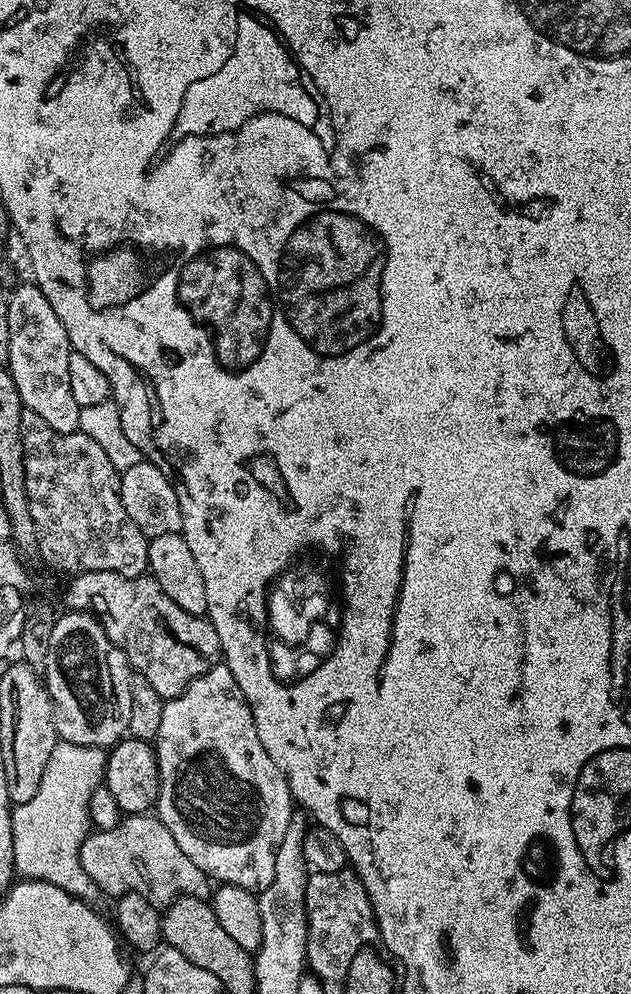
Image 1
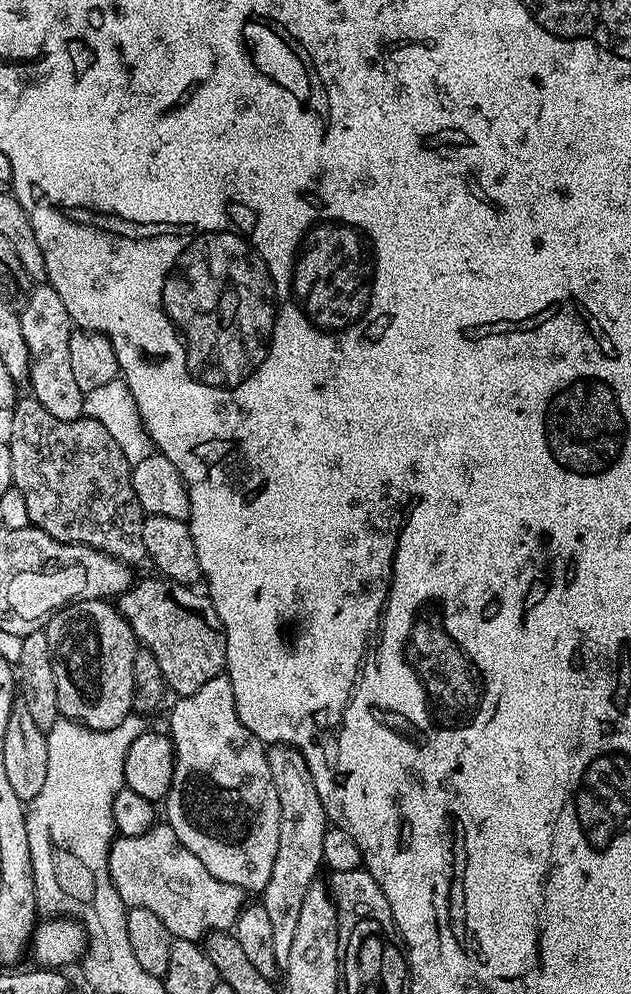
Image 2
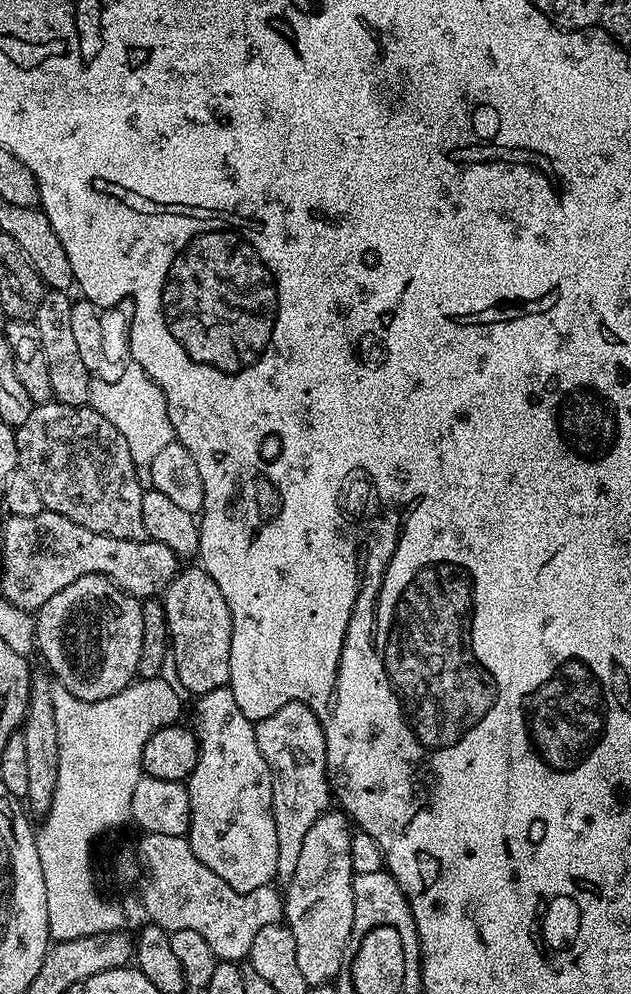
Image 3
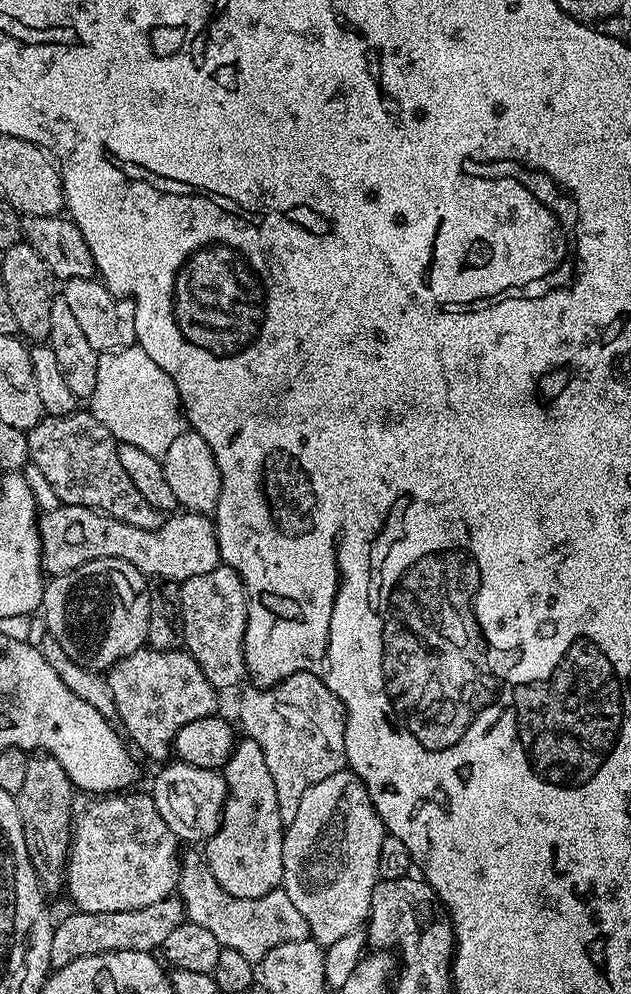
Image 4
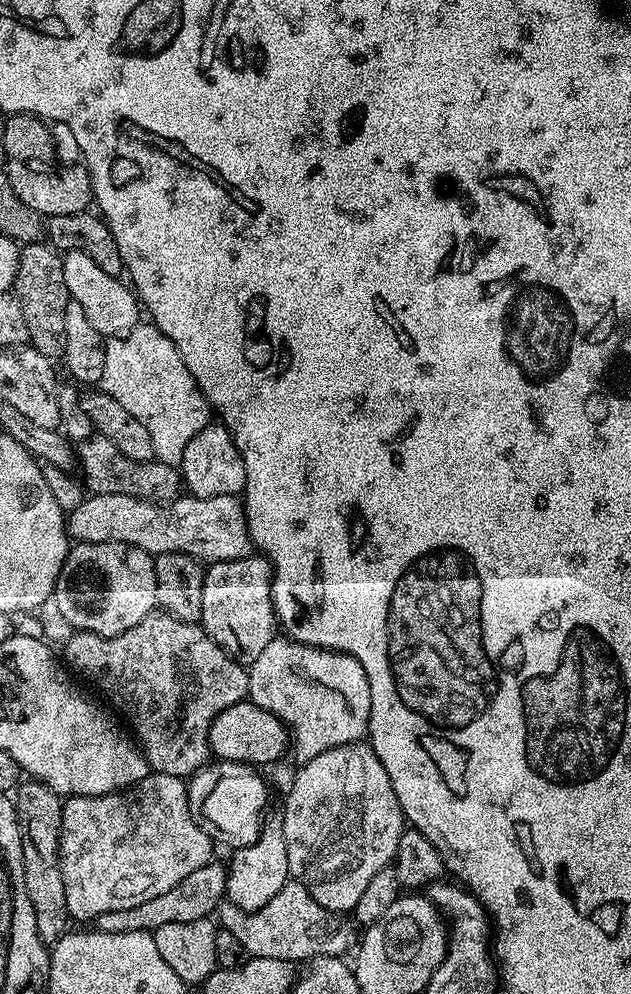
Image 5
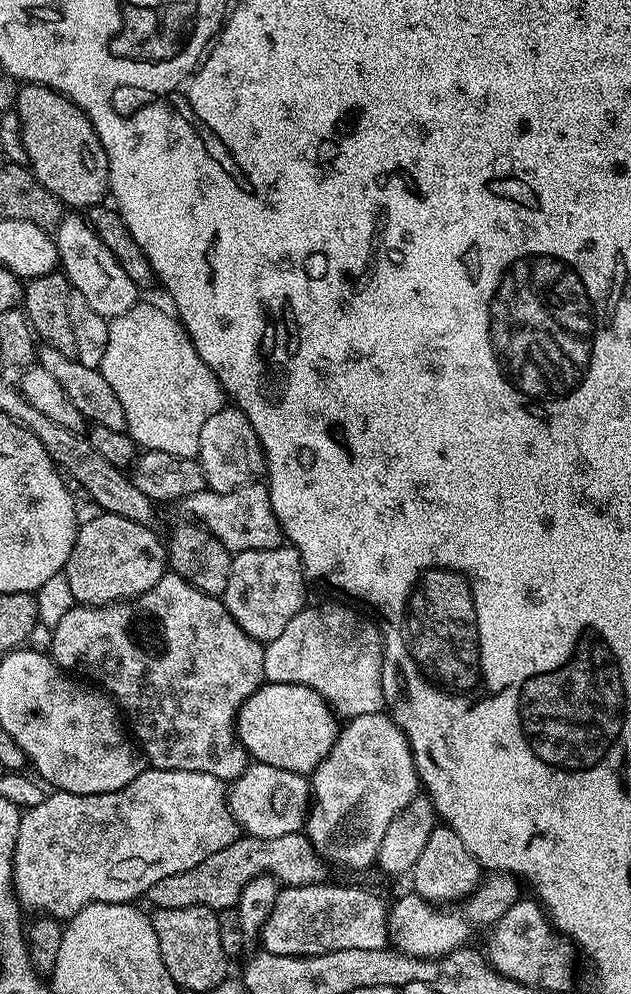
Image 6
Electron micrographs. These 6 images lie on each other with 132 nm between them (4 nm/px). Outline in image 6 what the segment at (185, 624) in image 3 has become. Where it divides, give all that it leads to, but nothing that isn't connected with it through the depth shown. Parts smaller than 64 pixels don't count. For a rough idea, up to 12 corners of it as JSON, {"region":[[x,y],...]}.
{"region":[[291,546],[237,552],[222,599],[267,642],[306,606]]}

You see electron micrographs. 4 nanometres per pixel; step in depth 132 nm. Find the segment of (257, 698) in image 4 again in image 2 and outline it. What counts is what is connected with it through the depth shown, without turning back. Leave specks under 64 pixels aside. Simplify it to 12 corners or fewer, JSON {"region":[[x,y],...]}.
{"region":[[274,744],[278,854],[262,903],[287,965],[330,821],[310,766]]}

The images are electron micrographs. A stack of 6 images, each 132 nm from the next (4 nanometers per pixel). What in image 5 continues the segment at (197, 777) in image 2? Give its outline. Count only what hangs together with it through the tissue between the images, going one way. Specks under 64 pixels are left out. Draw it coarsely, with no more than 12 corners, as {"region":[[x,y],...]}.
{"region":[[283,815],[227,865],[227,903],[262,910],[290,883]]}

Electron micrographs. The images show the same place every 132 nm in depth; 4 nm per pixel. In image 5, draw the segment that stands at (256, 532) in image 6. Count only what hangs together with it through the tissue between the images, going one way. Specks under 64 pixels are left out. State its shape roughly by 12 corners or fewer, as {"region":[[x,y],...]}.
{"region":[[236,496],[83,497],[66,516],[82,544],[253,555]]}

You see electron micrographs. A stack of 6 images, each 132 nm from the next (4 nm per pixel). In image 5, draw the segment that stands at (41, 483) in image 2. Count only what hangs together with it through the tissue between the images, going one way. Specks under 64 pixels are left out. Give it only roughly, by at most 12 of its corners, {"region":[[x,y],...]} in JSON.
{"region":[[105,436],[79,441],[89,493],[167,502],[182,477],[158,459],[131,460]]}

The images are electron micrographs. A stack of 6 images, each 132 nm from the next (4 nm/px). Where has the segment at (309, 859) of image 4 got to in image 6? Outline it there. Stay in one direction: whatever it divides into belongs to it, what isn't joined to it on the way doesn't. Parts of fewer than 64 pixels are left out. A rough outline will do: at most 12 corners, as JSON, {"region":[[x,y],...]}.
{"region":[[384,712],[353,716],[310,776],[306,835],[329,865],[376,864],[418,795]]}

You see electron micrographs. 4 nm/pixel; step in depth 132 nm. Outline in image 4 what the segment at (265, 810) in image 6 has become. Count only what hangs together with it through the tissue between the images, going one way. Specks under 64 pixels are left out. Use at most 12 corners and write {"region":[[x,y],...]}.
{"region":[[168,762],[150,795],[177,841],[220,829],[228,784]]}

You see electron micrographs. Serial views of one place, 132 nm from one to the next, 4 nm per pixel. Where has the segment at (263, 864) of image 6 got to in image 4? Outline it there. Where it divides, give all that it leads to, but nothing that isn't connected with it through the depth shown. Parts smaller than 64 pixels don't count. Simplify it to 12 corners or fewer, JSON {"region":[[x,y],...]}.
{"region":[[176,894],[113,912],[72,910],[50,965],[122,950],[155,953],[186,923]]}

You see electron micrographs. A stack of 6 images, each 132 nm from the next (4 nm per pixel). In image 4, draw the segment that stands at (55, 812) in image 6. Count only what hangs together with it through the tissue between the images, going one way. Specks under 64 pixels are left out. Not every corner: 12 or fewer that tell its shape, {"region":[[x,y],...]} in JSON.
{"region":[[147,791],[74,820],[66,892],[82,912],[173,895],[182,848]]}

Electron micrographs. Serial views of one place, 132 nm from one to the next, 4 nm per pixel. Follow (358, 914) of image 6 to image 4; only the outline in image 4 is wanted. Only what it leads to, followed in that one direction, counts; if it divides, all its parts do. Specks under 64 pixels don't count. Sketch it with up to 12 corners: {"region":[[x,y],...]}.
{"region":[[183,853],[185,917],[221,948],[263,960],[310,936],[290,894],[234,898]]}

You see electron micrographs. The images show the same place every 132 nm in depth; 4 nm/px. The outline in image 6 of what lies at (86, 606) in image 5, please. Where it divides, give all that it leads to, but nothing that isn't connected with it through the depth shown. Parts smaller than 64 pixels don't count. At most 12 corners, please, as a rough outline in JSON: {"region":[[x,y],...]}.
{"region":[[100,512],[63,576],[76,604],[133,600],[166,574],[149,525]]}

